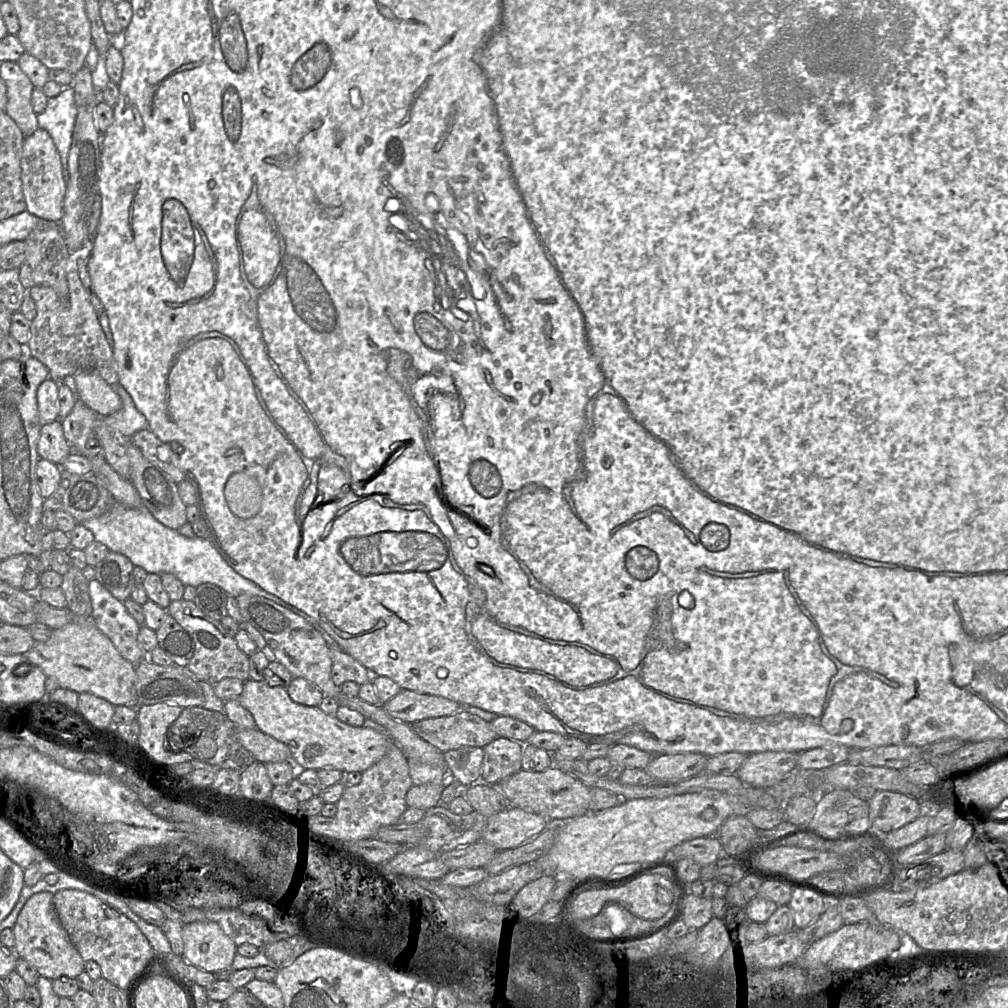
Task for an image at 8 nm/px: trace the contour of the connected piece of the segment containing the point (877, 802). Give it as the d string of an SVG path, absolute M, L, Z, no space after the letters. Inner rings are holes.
M878 790L868 804L872 831L865 831L865 836L885 835L924 813L922 803L899 792Z

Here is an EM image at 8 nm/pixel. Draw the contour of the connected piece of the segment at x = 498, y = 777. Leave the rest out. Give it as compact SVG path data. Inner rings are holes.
M497 737L483 747L481 781L499 785L509 776L522 770L522 753L524 745L515 740Z

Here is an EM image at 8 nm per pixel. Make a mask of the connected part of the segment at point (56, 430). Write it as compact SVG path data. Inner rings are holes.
M57 419L54 422L42 424L37 452L40 458L53 462L59 467L71 454L71 446L63 433L62 420Z

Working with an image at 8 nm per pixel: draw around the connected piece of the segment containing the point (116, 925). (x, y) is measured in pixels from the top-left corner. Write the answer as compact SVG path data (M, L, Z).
M62 889L53 895L53 906L63 928L86 963L93 960L99 964L102 977L124 990L125 999L129 997L134 981L145 974L159 957L154 952L148 939L138 926L121 912L113 909L97 897L76 889Z

